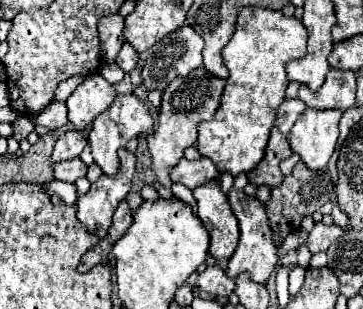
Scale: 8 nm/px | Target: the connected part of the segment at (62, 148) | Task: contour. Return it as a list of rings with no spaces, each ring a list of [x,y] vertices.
[[[70,130],[66,134],[62,134],[54,146],[54,152],[52,152],[52,160],[58,162],[58,160],[70,160],[70,158],[76,158],[80,156],[80,152],[84,150],[84,146],[88,144],[86,136],[78,130]]]

